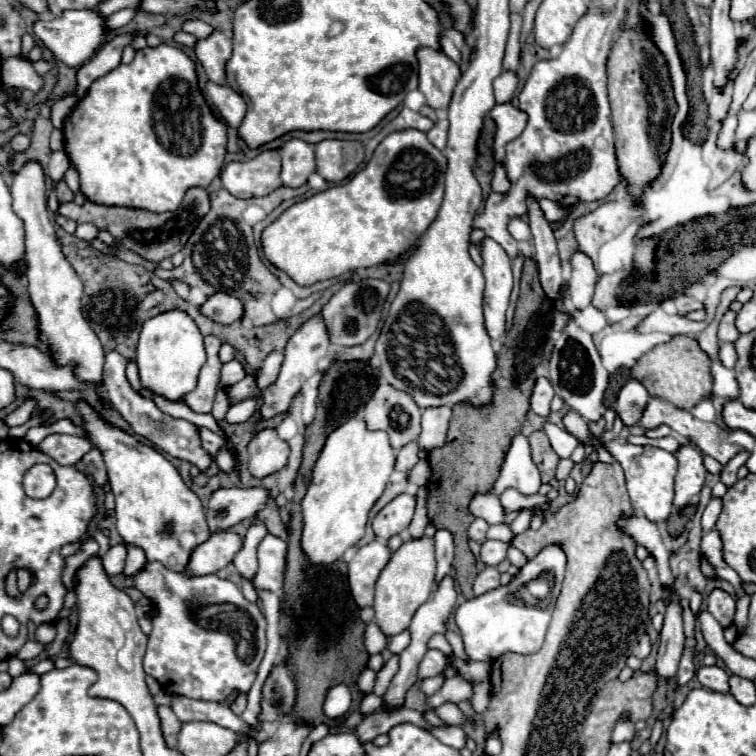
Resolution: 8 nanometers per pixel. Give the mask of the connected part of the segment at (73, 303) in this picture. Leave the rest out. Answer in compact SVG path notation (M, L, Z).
M26 163L18 173L10 187L12 193L12 209L24 221L26 227L26 277L28 277L28 293L32 307L36 311L36 331L40 341L48 347L50 359L56 367L64 367L74 363L74 377L82 383L100 385L102 383L102 367L104 367L104 349L100 339L90 329L88 321L82 317L82 281L74 267L62 253L62 245L56 237L54 225L48 217L46 207L46 183L44 173L38 163Z

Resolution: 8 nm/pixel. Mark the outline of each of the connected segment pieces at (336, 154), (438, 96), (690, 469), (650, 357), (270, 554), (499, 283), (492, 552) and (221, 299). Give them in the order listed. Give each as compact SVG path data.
M324 139L316 145L316 171L332 183L346 179L364 161L364 145L360 141Z
M418 49L416 57L420 61L418 89L424 93L426 103L432 109L446 109L450 105L454 87L462 75L460 67L442 51L434 49Z
M692 441L680 445L680 449L676 451L676 459L678 459L678 473L674 487L676 489L674 505L684 507L700 493L708 471L702 461L702 451Z
M678 335L672 337L672 341L664 345L656 345L652 351L648 351L632 369L632 375L642 381L648 389L648 393L658 395L660 399L666 399L674 403L680 409L692 409L702 399L708 399L712 395L712 359L706 351L702 351L700 343L694 337Z
M266 535L258 547L260 569L254 577L254 585L260 589L274 591L282 595L284 569L286 569L287 543L276 535Z
M490 237L480 241L480 255L484 259L482 271L486 277L484 289L484 321L488 335L498 339L506 333L506 309L510 305L510 293L514 287L512 259L500 243Z
M484 541L482 551L480 551L480 559L484 565L500 565L506 559L506 549L508 549L508 543Z
M214 293L208 297L208 301L200 307L200 313L216 323L230 325L244 315L244 305L240 299L228 295L228 293Z

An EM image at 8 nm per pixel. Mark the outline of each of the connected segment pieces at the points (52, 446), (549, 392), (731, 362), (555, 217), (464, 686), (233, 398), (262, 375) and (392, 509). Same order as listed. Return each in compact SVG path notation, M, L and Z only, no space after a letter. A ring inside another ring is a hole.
M48 435L38 449L52 457L60 465L74 465L76 461L82 459L88 449L92 449L92 443L82 437L72 437L72 435Z
M538 377L536 385L534 385L534 393L532 393L532 411L538 413L540 417L548 417L550 415L550 403L554 399L554 387L546 377Z
M722 343L722 345L720 345L720 361L722 361L728 369L732 369L732 367L736 365L738 353L736 353L736 347L734 347L732 343Z
M542 199L540 201L540 207L544 209L544 215L548 217L548 221L560 221L564 217L564 207L558 205L552 199Z
M454 675L454 677L446 679L446 683L442 685L442 689L438 693L428 697L428 705L438 707L446 701L460 703L464 699L470 699L470 695L472 695L472 685L468 681L464 681L460 675Z
M250 374L246 375L242 381L234 383L232 389L230 389L230 403L238 403L238 401L244 401L248 399L250 395L254 395L254 377Z
M280 351L270 353L270 355L264 359L260 371L256 373L256 387L258 387L260 391L266 389L268 385L272 385L272 383L276 381L278 371L280 371L280 363L282 363L282 361L284 361L284 355L282 355Z
M402 493L396 499L392 499L384 509L380 509L376 513L376 517L372 519L372 527L374 527L376 537L388 539L392 535L402 533L412 521L414 505L416 505L414 497Z

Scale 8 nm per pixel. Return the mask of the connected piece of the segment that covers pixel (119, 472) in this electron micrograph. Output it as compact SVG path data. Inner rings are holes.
M78 403L78 413L84 421L84 429L88 431L88 439L104 455L104 463L106 463L106 469L108 469L108 481L110 481L110 487L112 487L112 493L114 493L114 499L116 499L116 509L114 509L116 511L116 527L118 527L118 533L122 535L122 539L128 545L140 547L146 553L150 563L158 561L166 569L186 571L190 555L194 553L194 549L210 537L206 511L204 511L202 501L198 499L198 495L192 493L184 485L184 481L178 475L178 471L174 469L174 465L162 453L158 453L154 447L142 445L136 437L132 437L132 435L128 435L120 429L108 427L108 423L100 421L98 415L86 403Z

